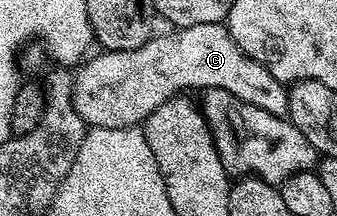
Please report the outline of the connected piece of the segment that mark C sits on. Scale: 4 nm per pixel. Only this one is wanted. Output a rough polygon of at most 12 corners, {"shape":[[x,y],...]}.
{"shape":[[223,22],[104,49],[74,71],[88,127],[224,90],[278,118],[288,87]]}

